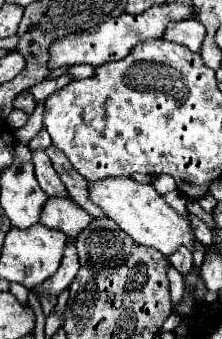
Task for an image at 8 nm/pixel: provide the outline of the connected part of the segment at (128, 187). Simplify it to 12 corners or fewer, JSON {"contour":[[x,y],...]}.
{"contour":[[109,177],[89,197],[139,245],[169,257],[197,239],[151,183]]}

